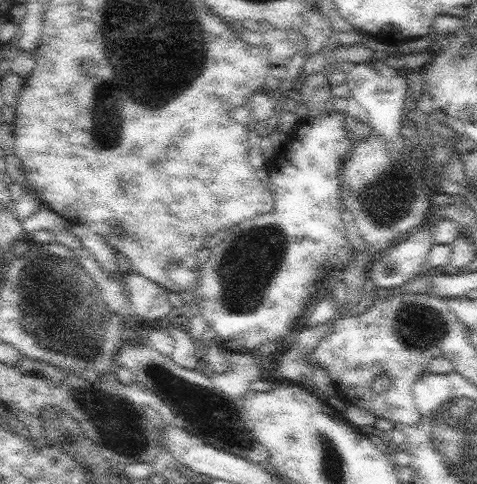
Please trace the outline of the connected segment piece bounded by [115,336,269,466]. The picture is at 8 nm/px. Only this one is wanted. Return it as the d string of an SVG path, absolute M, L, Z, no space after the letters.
M127 336L115 354L115 362L117 366L126 367L136 374L138 383L153 390L172 407L172 412L175 414L173 424L177 427L202 437L208 444L220 450L268 466L269 452L258 440L253 420L242 406L242 400L228 398L224 392L216 390L216 386L210 380L210 373L203 367L182 368L171 356L160 354L146 342L134 343Z

